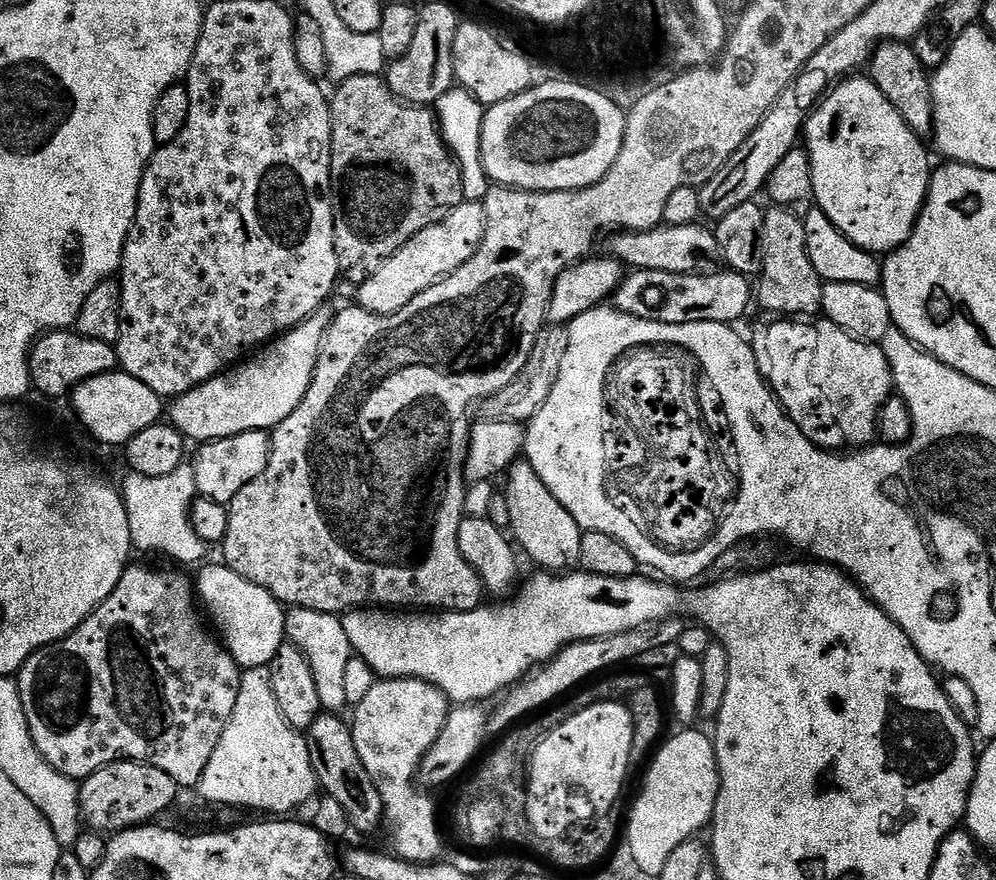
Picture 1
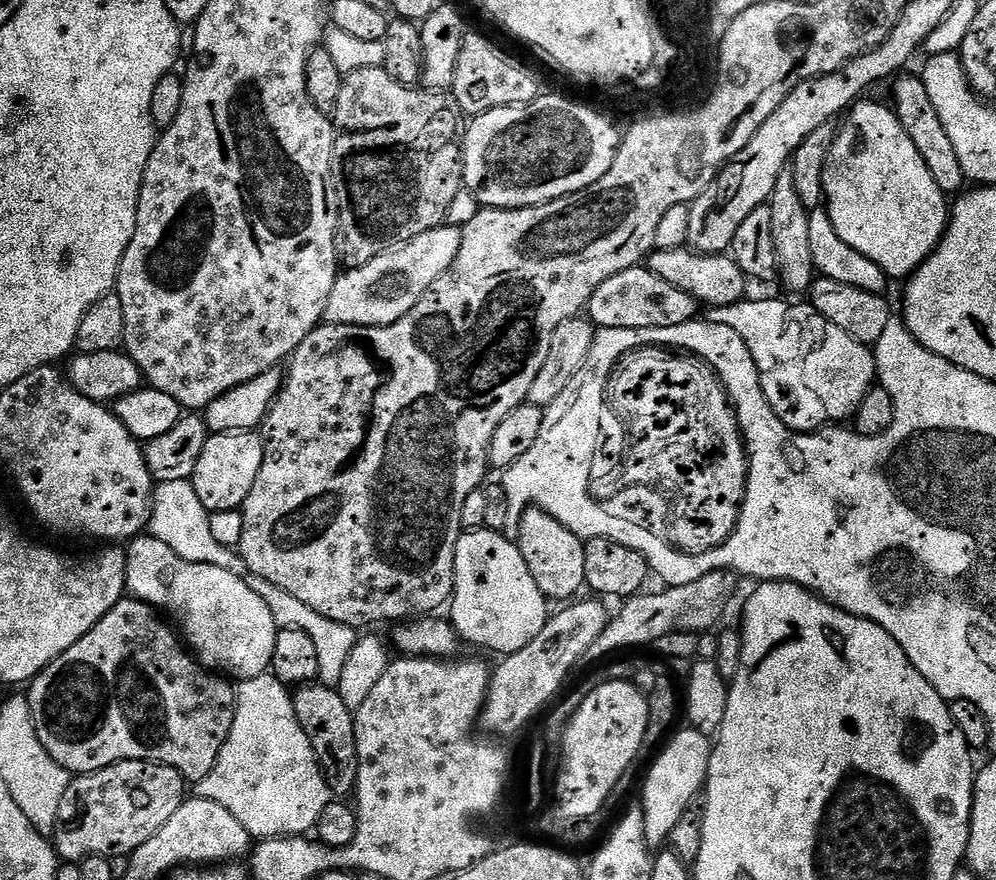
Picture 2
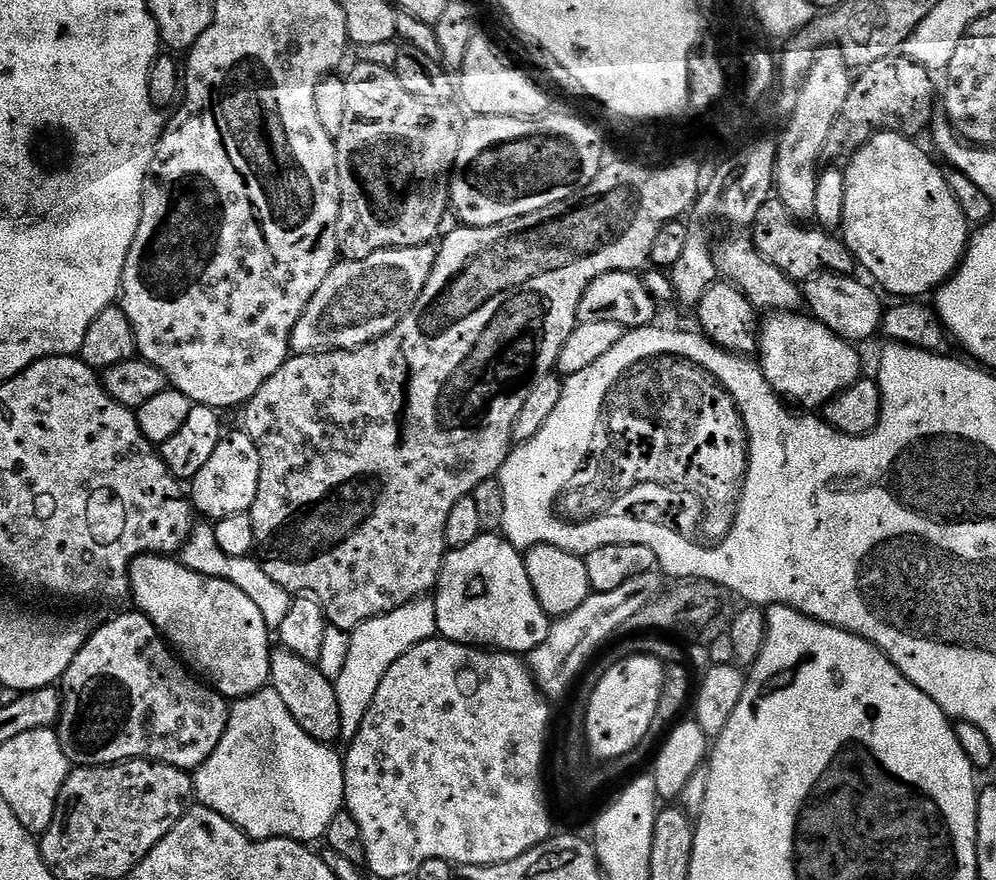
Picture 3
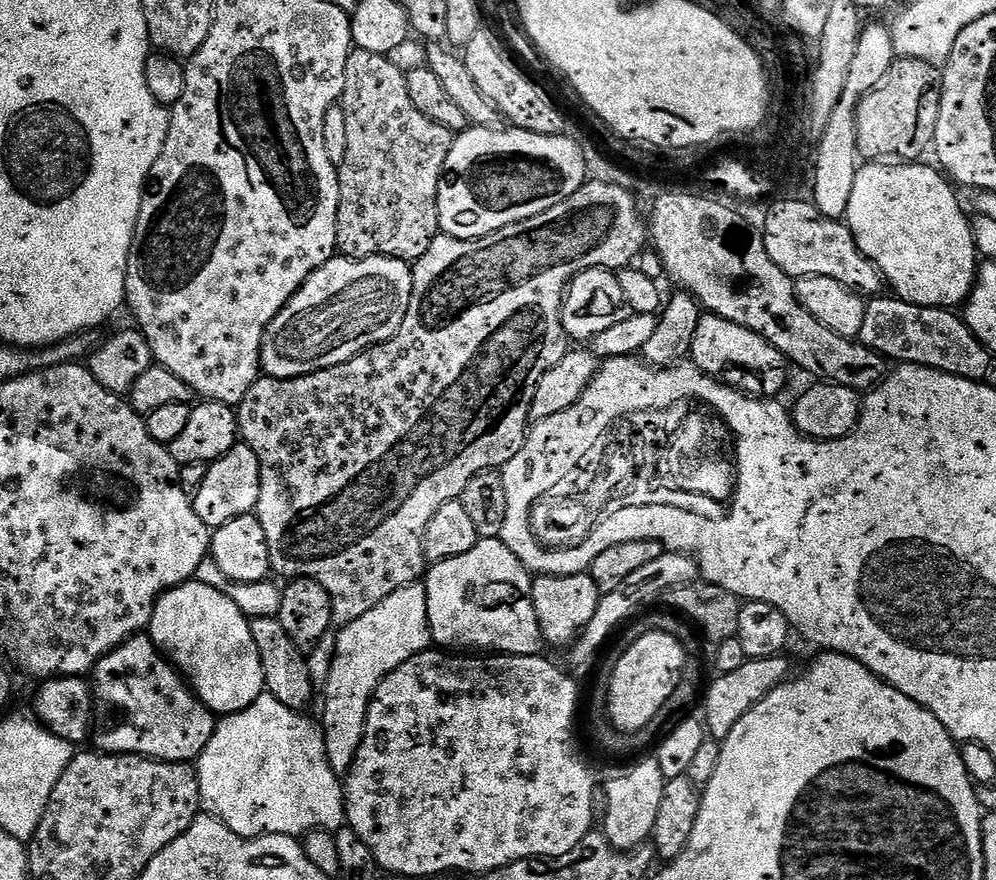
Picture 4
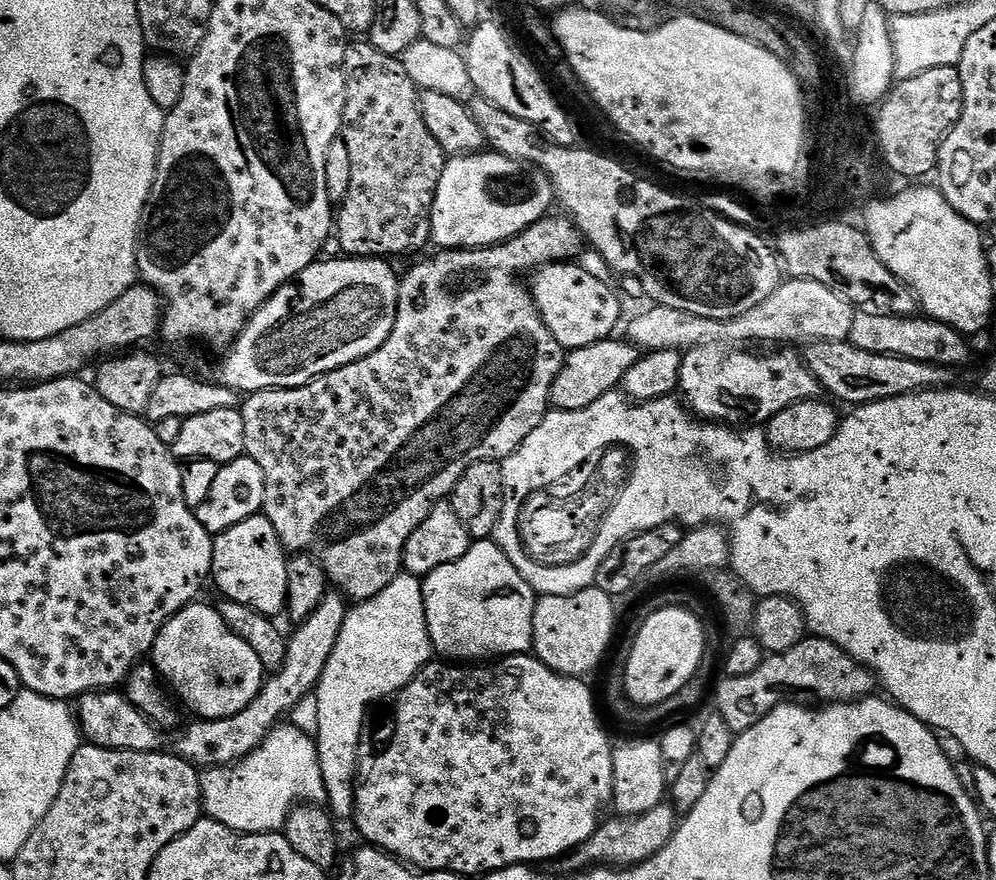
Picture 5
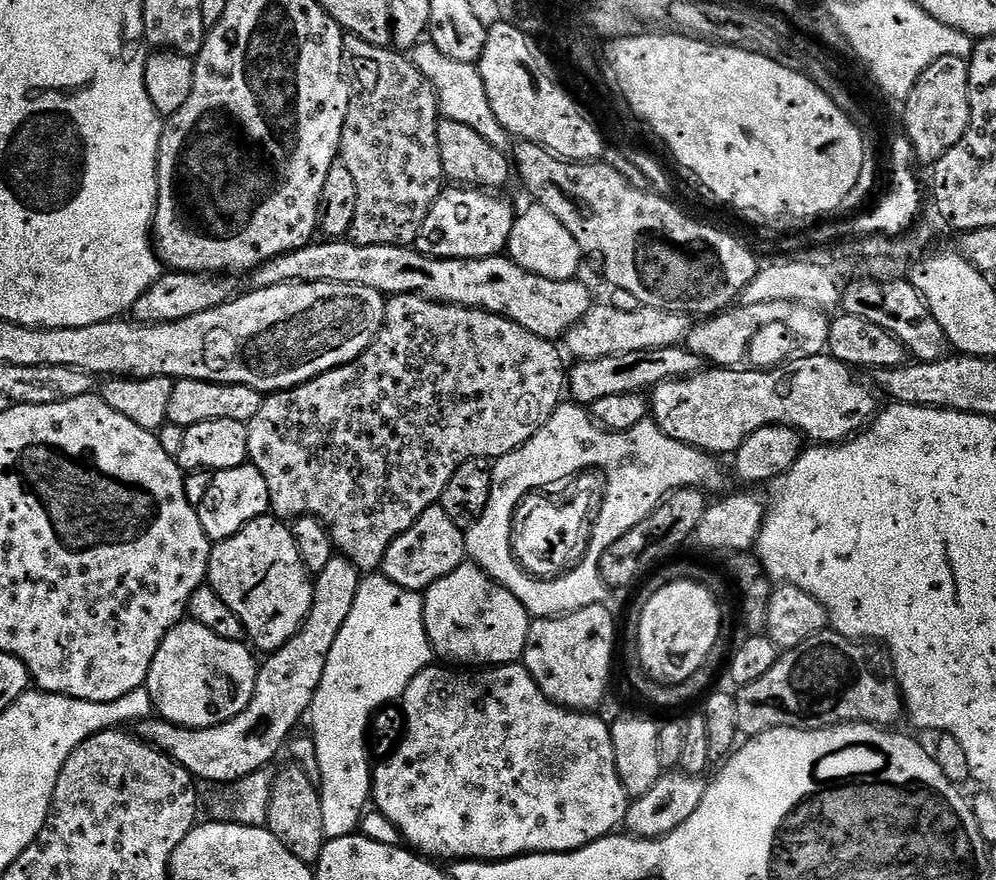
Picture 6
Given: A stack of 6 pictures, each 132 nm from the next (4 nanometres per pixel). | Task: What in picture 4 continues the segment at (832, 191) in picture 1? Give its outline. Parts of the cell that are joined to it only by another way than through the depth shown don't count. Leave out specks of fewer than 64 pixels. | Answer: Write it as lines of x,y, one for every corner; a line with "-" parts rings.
865,163
854,178
846,223
854,234
854,242
858,242
858,250
862,250
864,257
880,271
887,287
899,299
918,306
956,310
972,293
978,271
970,216
961,197
960,200
956,197
957,189
949,183
943,171
937,170
931,163
924,163

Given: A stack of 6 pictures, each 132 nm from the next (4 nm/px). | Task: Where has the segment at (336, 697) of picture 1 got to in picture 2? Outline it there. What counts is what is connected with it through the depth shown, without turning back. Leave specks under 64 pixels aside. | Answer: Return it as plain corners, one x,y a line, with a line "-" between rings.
254,575
247,577
250,590
270,606
270,614
274,618
277,629
289,628
290,630
306,630
314,641
314,647
318,649
318,674
319,683
325,684
328,688
336,688
342,678
342,669
346,666
346,658
350,658
350,650
354,650
358,639
357,629
346,626
342,622
330,622
330,618
322,618
318,610
310,610
294,594
286,594
286,590
276,588
274,582
266,582
266,578
258,578

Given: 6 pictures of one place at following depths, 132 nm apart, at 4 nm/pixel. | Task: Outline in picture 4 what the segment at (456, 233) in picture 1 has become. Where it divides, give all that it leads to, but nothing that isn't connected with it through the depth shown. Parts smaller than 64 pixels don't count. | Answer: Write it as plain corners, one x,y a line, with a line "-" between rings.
389,256
365,260
327,260
286,302
262,338
260,367
264,376
289,380
338,366
358,353
386,342
410,310
412,264

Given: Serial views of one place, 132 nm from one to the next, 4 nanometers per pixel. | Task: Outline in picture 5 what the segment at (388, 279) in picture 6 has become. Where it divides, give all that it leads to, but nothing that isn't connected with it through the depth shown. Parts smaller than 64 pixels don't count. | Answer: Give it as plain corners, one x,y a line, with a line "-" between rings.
580,263
544,264
536,269
531,280
532,301
538,314
542,322
546,322
546,330
558,338
565,350
590,346
599,340
609,339
615,333
612,331
620,324
621,297
617,289
611,283
588,274

